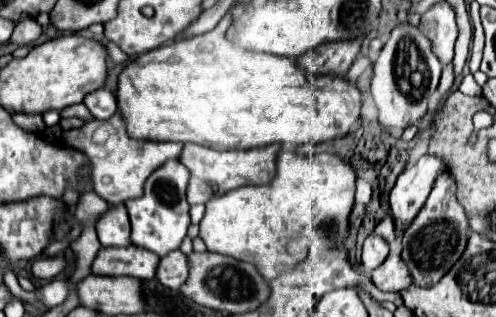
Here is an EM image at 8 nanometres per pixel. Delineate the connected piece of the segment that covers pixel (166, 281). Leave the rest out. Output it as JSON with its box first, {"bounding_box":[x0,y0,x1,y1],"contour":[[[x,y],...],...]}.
{"bounding_box":[157,251,189,289],"contour":[[[181,251],[169,253],[169,257],[161,259],[157,269],[157,279],[161,285],[169,289],[179,289],[189,277],[189,259]]]}

